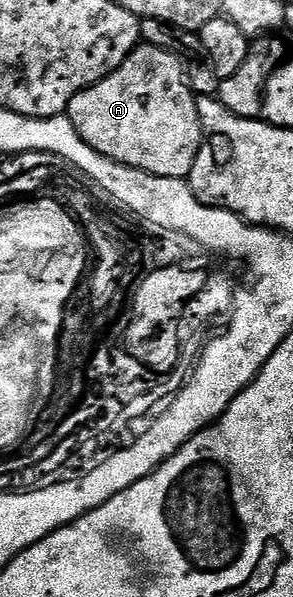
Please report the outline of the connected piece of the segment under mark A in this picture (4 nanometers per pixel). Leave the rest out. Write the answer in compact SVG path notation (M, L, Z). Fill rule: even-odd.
M142 43L110 76L75 94L68 106L67 118L75 126L79 138L83 138L91 150L111 158L116 164L163 178L185 180L191 166L195 166L203 139L197 102L198 97L190 85L186 65L167 50Z

